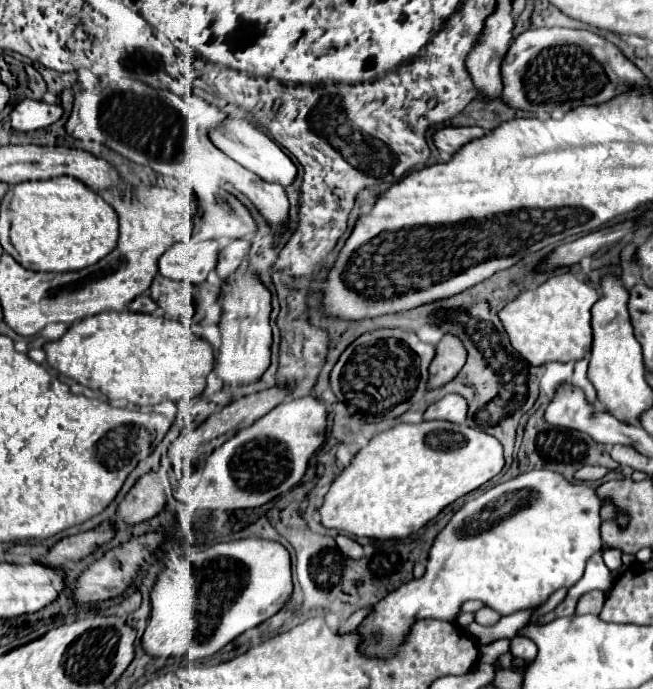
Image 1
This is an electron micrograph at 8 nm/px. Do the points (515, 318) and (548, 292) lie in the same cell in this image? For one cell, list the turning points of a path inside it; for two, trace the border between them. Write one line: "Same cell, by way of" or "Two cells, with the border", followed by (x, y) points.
Same cell, by way of (541, 297)

